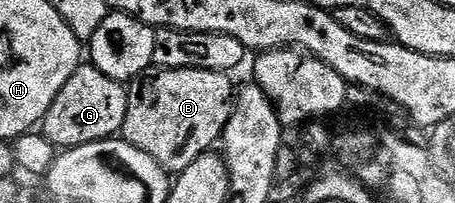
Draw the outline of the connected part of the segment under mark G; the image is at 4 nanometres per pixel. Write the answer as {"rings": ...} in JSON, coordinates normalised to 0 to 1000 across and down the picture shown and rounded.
{"rings":[[[202,305],[180,310],[165,365],[130,443],[121,502],[103,542],[86,616],[90,665],[127,739],[171,729],[178,709],[198,709],[211,690],[237,690],[264,655],[279,581],[284,433],[268,399],[235,384]]]}

